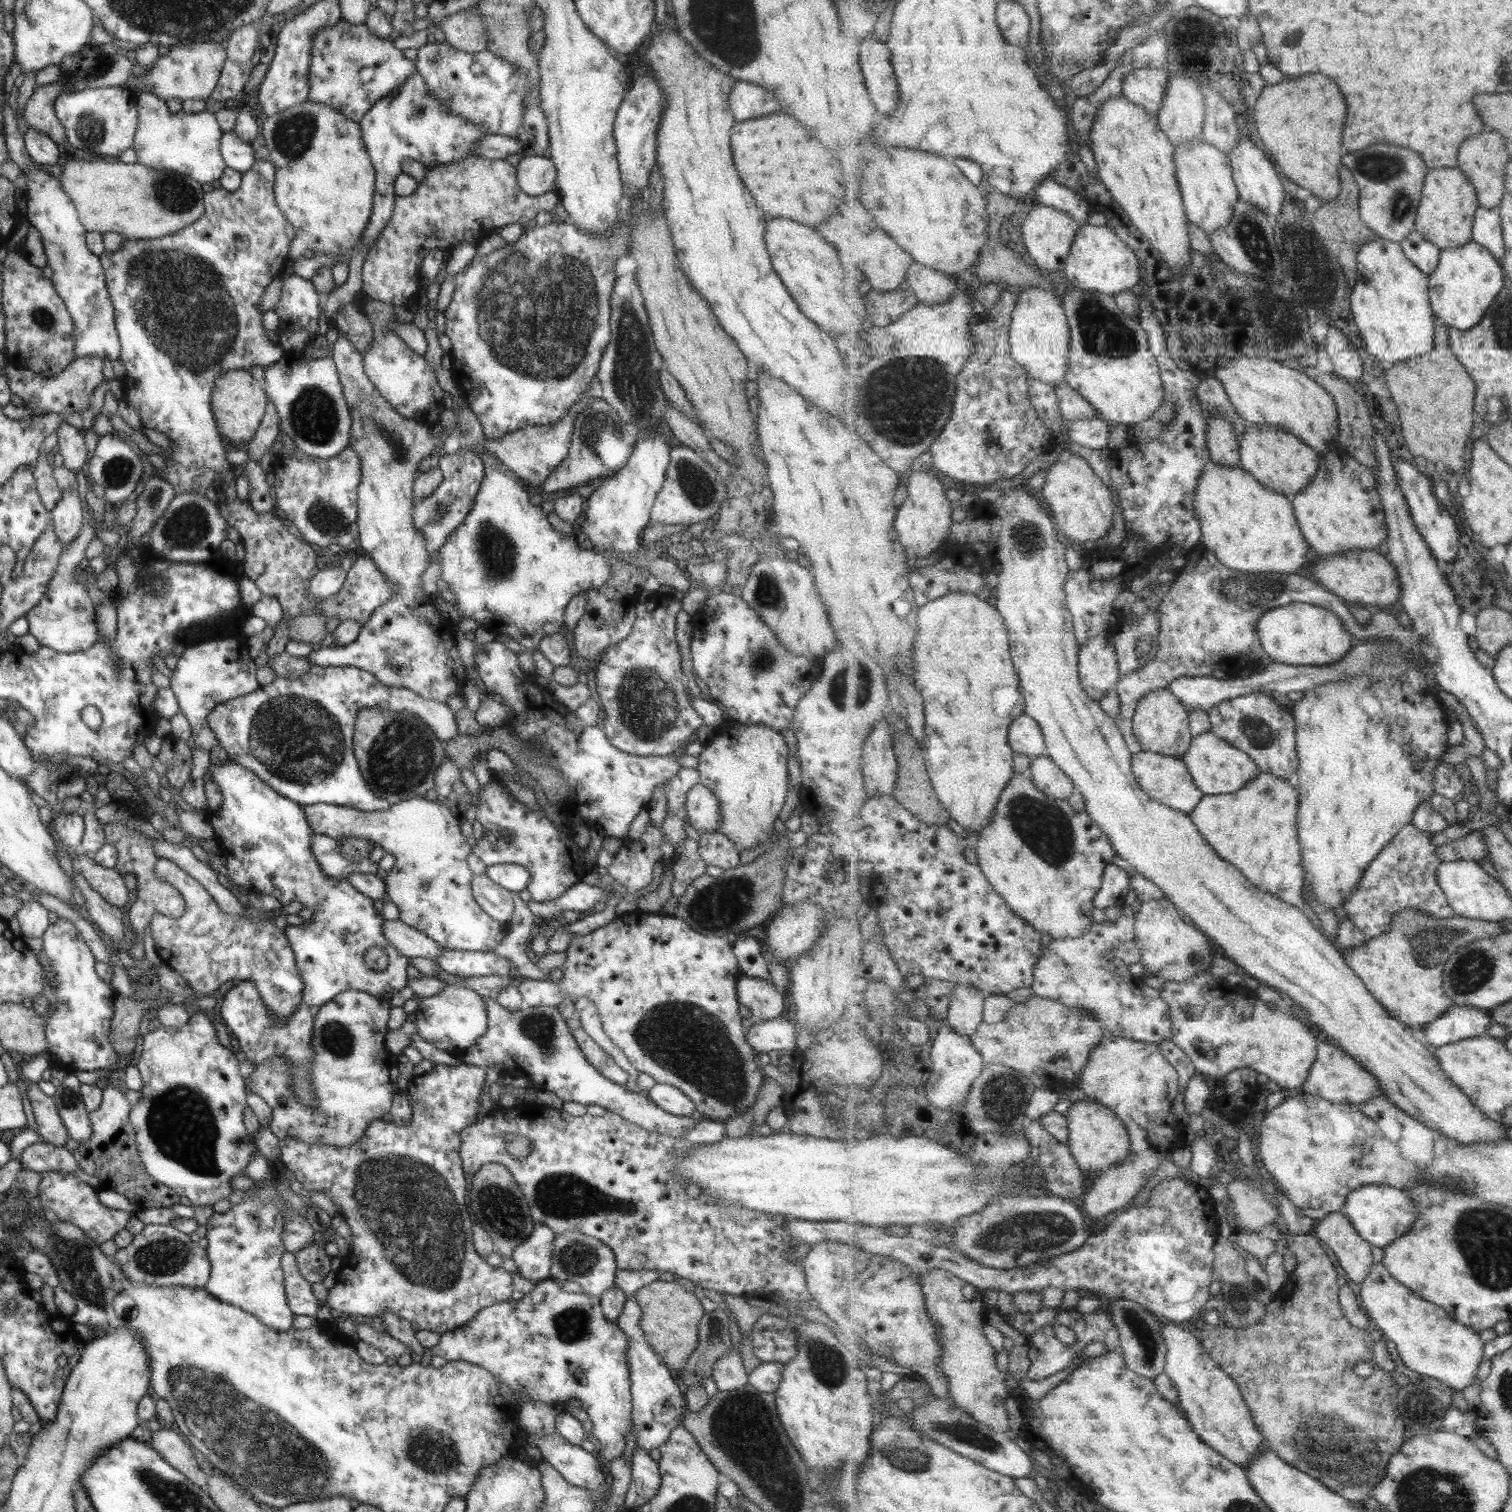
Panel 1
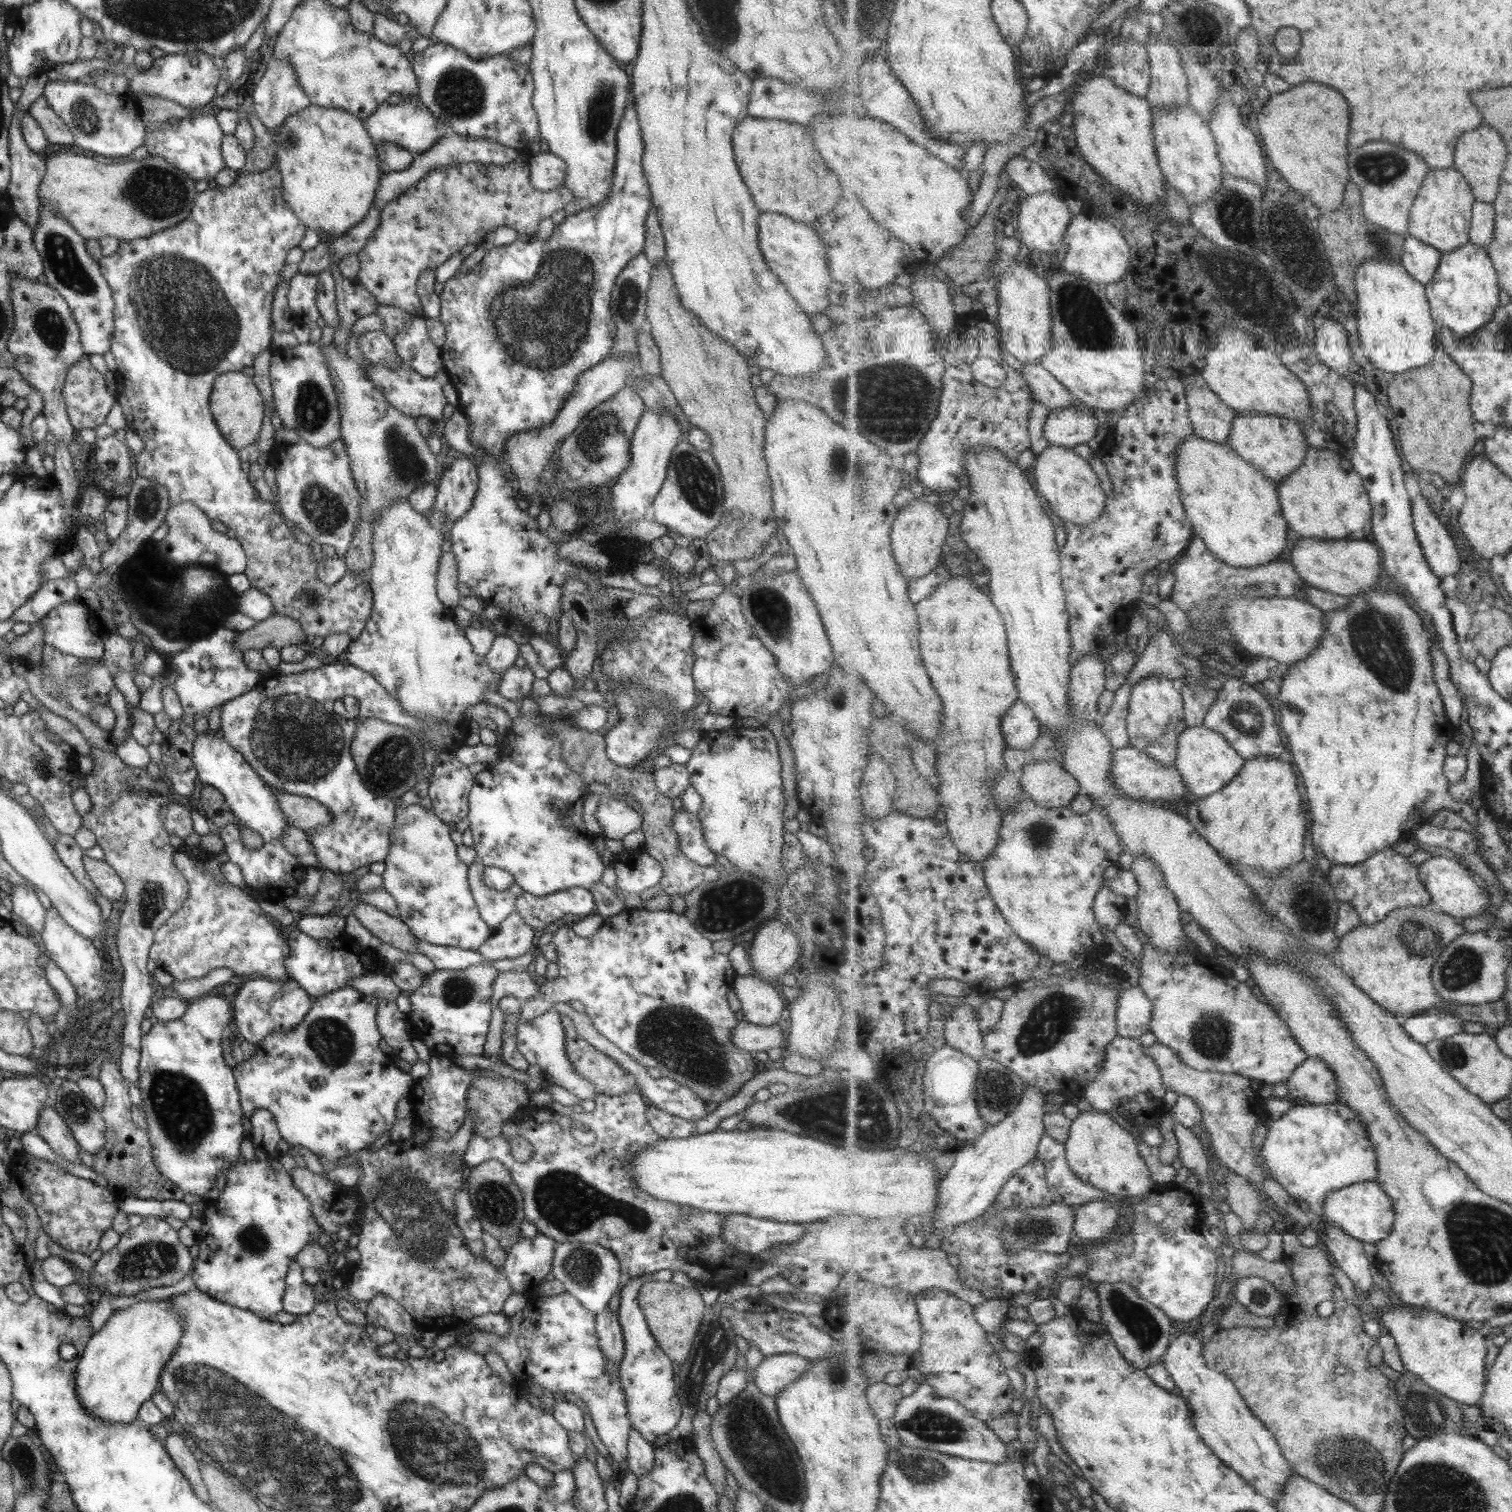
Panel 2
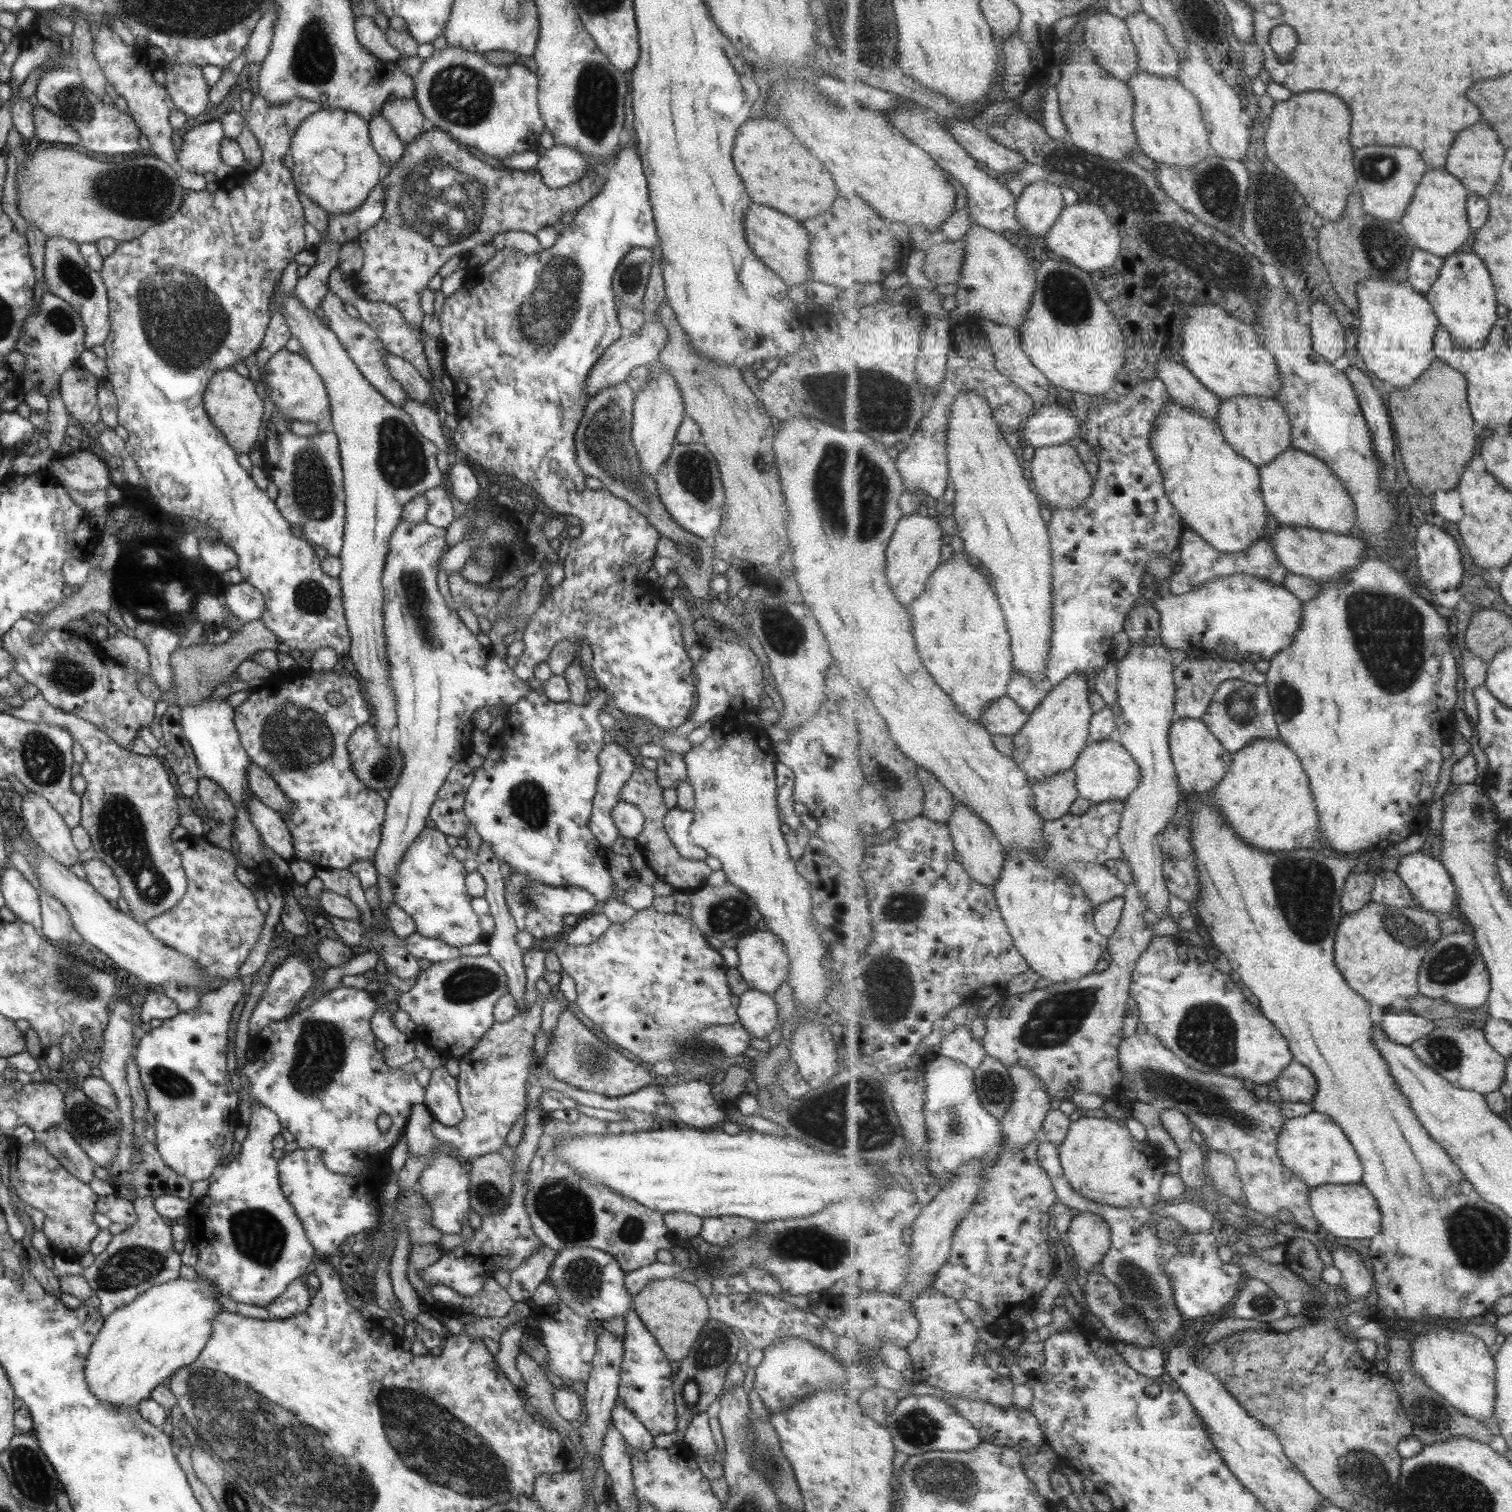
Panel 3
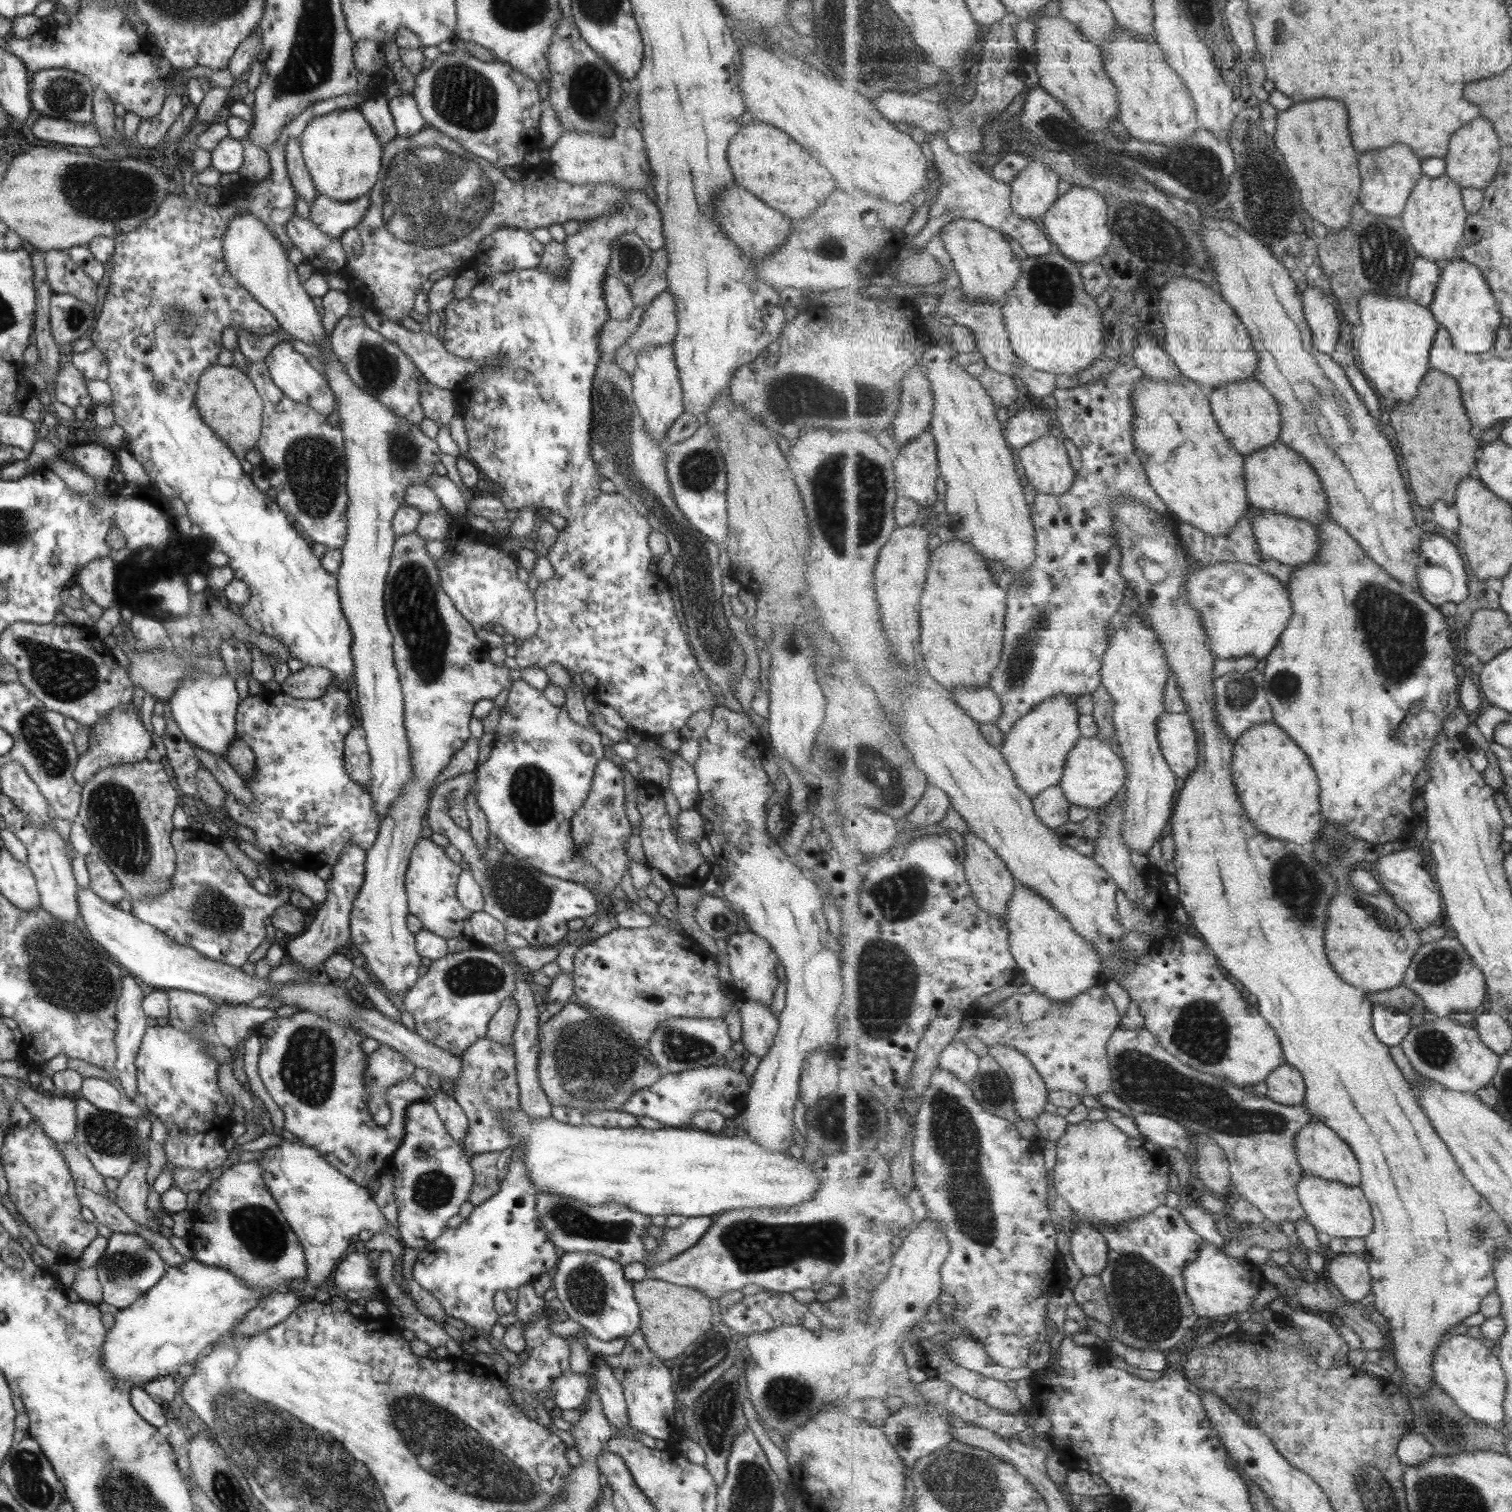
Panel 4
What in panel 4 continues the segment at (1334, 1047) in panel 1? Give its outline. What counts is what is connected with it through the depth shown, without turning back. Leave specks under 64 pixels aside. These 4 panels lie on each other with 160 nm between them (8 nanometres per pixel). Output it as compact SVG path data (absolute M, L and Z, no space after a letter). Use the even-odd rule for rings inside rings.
M1289 1063L1273 1070L1265 1081L1268 1091L1265 1096L1287 1106L1303 1105L1306 1102L1308 1084L1304 1074Z

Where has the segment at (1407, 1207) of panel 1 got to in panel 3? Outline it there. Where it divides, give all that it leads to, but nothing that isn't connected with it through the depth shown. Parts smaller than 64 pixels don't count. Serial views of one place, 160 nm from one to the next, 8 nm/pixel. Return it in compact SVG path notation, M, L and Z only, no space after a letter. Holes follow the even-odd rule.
M1363 1181L1351 1185L1321 1185L1310 1190L1310 1202L1320 1226L1329 1235L1362 1240L1372 1239L1383 1230L1383 1210Z

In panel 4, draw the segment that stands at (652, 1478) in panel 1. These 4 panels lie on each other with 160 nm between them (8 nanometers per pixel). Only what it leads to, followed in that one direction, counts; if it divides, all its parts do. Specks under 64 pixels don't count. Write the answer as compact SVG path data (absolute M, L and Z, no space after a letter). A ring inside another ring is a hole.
M597 1362L593 1381L596 1382L596 1395L601 1405L601 1412L612 1428L619 1430L623 1437L637 1439L650 1449L664 1450L665 1441L647 1437L645 1434L633 1433L627 1421L626 1404L619 1381L605 1362Z

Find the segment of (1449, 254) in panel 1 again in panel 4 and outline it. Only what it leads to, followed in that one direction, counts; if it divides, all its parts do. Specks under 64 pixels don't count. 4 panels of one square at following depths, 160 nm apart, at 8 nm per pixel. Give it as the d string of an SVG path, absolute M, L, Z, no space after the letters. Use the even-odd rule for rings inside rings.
M1459 257L1443 264L1436 297L1429 306L1439 324L1451 334L1455 348L1469 355L1489 353L1496 346L1502 326L1500 307L1483 272L1479 266Z

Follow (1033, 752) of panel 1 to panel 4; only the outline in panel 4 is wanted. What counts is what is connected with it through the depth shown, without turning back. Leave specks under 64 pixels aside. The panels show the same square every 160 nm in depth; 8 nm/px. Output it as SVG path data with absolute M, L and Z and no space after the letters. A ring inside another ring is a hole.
M989 686L959 687L952 690L956 703L981 724L996 724L1004 714L1004 703L1000 695Z

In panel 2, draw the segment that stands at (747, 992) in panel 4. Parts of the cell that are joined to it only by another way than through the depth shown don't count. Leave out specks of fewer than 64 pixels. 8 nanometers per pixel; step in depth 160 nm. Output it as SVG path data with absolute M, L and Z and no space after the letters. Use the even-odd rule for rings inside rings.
M780 917L756 929L747 948L752 976L778 987L780 977L795 970L795 960L803 951L796 933Z

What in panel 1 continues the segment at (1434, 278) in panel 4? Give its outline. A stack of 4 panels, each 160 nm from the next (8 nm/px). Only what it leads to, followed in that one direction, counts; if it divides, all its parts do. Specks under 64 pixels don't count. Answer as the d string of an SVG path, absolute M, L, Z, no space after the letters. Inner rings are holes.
M1413 231L1407 240L1401 241L1405 254L1416 263L1425 274L1433 274L1440 265L1441 248L1425 238L1419 231Z

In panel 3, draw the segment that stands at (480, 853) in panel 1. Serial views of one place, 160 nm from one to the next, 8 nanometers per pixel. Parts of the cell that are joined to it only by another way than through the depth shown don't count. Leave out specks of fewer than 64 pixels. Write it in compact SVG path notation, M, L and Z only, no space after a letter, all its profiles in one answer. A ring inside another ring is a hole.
M533 689L521 698L517 699L512 705L508 705L504 714L504 723L501 732L498 732L491 738L489 752L484 756L484 760L474 771L474 777L464 796L464 804L462 812L465 814L469 825L473 826L473 830L477 832L481 841L489 844L489 850L493 852L493 856L499 862L506 862L513 872L521 875L529 882L537 882L537 884L545 884L545 886L577 886L577 888L585 890L594 896L596 902L605 902L609 898L618 895L615 887L612 885L608 868L605 863L606 850L593 837L587 826L590 818L592 807L592 796L595 794L598 779L600 778L600 768L598 765L598 754L601 752L603 744L603 727L598 720L598 712L601 706L607 703L605 692L600 690L594 698L581 706L573 704L568 700L565 702L551 702L540 690ZM580 742L585 742L586 749L579 750Z

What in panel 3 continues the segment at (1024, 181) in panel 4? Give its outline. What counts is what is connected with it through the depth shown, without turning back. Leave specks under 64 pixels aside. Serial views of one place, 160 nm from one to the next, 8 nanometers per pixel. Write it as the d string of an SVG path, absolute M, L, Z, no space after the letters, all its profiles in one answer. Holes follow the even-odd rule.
M1039 181L1027 186L1016 204L1017 220L1035 236L1047 238L1066 207L1063 188L1053 181Z

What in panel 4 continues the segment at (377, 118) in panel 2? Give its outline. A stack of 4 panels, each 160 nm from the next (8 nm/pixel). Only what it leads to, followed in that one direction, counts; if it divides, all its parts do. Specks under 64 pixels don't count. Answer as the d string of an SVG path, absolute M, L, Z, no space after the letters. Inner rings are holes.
M400 93L388 100L396 136L407 138L419 133L426 123L417 110L415 99L409 93Z

